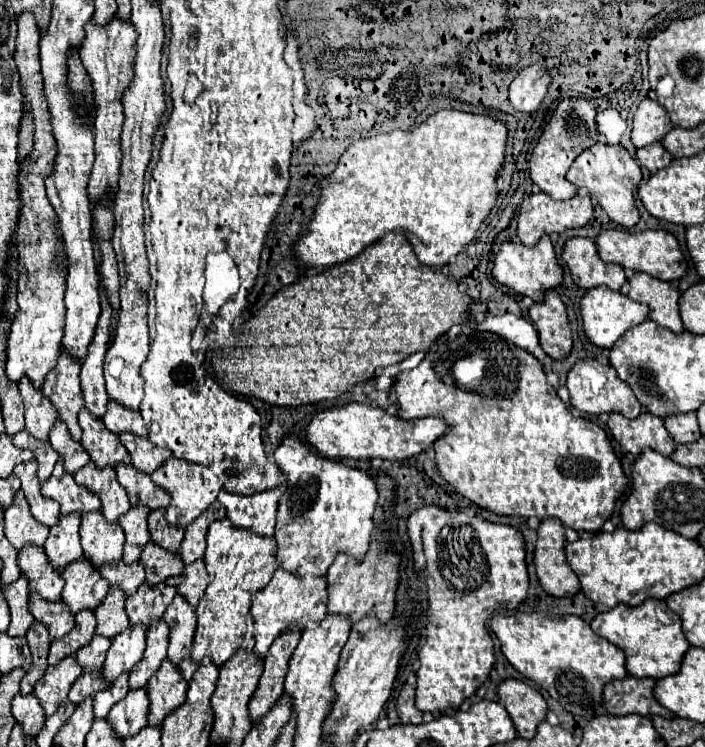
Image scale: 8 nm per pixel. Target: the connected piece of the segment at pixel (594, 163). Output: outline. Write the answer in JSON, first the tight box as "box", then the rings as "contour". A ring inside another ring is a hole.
{"box":[566,143,642,227],"contour":[[[594,143],[588,151],[576,157],[566,177],[570,183],[586,189],[614,223],[622,227],[634,227],[640,221],[640,213],[636,207],[636,191],[642,181],[642,171],[636,159],[622,145]]]}

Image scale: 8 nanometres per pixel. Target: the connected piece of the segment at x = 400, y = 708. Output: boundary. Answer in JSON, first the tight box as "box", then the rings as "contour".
{"box":[396,685,422,725],"contour":[[[404,685],[404,689],[400,691],[400,697],[396,701],[396,711],[402,723],[412,723],[412,725],[420,725],[422,723],[422,711],[416,709],[414,705],[414,689],[410,685]]]}

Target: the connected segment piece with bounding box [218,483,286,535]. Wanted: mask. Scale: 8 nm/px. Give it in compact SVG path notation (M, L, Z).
M286 483L250 497L220 491L218 501L226 507L228 519L236 527L250 529L258 535L274 535L278 499L282 497L284 491L286 491Z

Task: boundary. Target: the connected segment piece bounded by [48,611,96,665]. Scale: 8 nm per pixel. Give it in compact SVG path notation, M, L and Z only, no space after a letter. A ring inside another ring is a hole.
M80 611L80 615L76 615L76 627L68 635L64 635L60 639L52 639L48 665L56 665L64 657L74 655L78 649L88 645L92 635L94 635L94 631L96 631L94 611Z

